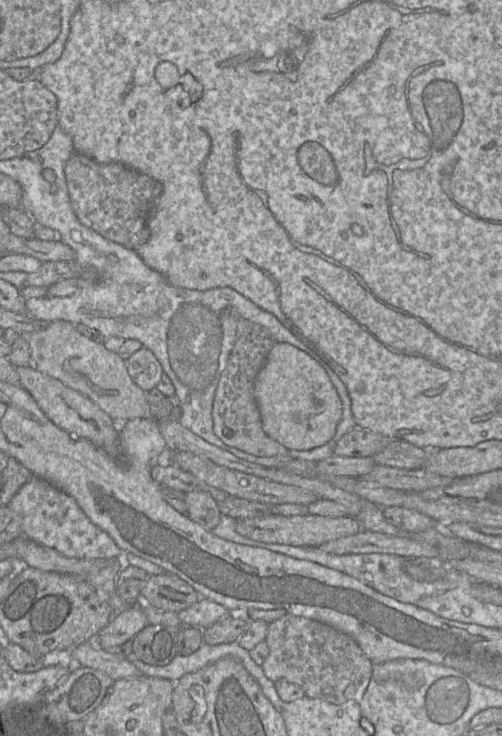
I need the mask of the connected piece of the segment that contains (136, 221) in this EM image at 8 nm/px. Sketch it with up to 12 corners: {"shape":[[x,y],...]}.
{"shape":[[75,151],[64,174],[83,225],[133,249],[161,182]]}

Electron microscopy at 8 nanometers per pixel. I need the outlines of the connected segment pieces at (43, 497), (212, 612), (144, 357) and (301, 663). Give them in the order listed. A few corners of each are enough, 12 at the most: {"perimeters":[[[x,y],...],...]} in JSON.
{"perimeters":[[[32,476],[7,504],[66,557],[122,557],[76,500]],[[201,597],[178,612],[184,626],[205,629],[226,617],[223,605]],[[144,346],[126,360],[133,382],[145,392],[164,373]],[[287,613],[261,666],[310,698],[359,702],[373,662],[329,625]]]}

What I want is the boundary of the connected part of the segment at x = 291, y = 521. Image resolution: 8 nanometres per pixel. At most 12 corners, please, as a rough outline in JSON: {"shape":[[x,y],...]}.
{"shape":[[353,517],[236,519],[252,540],[318,547],[362,530]]}

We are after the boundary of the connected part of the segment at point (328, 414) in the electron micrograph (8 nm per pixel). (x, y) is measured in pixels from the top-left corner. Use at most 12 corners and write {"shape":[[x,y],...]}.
{"shape":[[276,343],[254,383],[264,432],[329,442],[342,402],[318,358]]}

